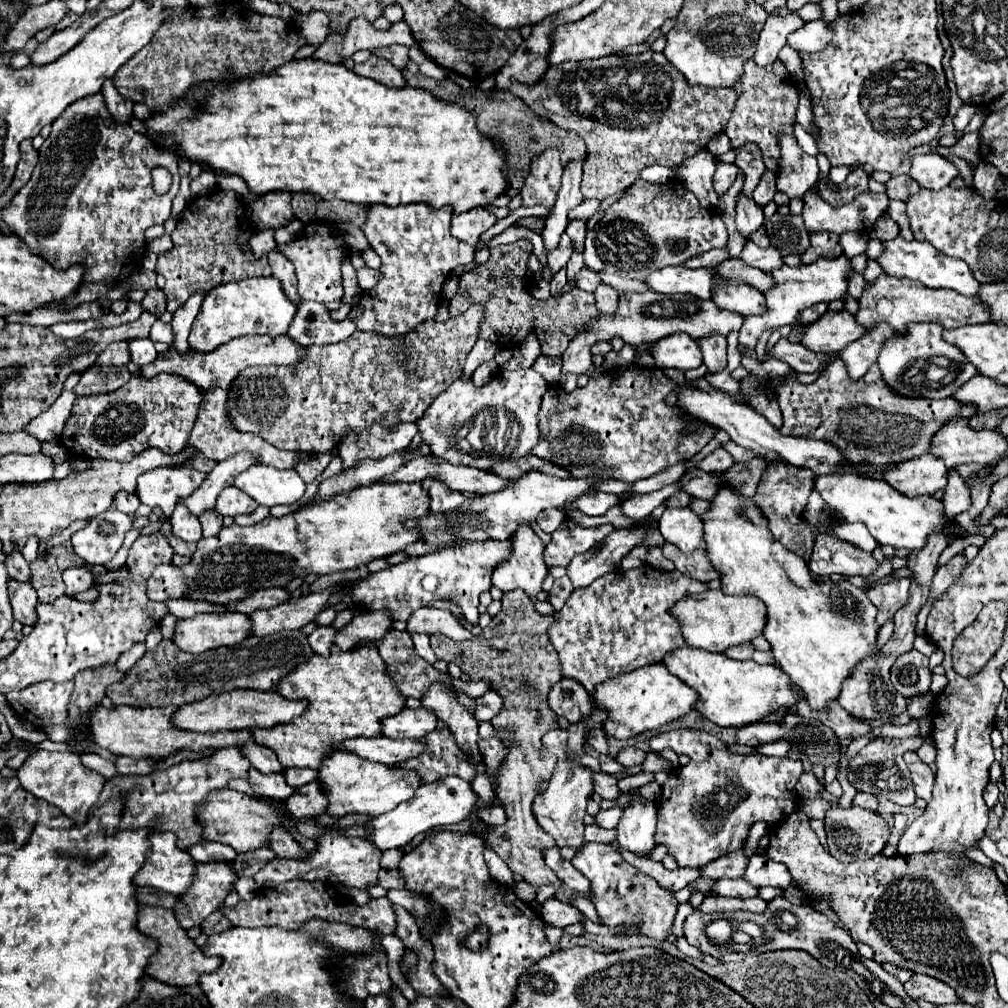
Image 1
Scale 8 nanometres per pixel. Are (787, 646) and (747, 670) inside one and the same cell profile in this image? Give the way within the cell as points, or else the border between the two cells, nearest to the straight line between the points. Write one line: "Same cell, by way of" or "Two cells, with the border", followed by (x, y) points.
Two cells, with the border (776, 664), (792, 680), (792, 683), (794, 685), (797, 685), (803, 691), (803, 698)

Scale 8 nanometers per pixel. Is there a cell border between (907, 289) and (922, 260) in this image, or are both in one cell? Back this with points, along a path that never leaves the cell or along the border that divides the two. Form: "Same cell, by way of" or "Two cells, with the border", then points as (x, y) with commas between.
Two cells, with the border (884, 273), (892, 277), (913, 279), (930, 289), (951, 289), (956, 293), (960, 293), (960, 295), (976, 296)

